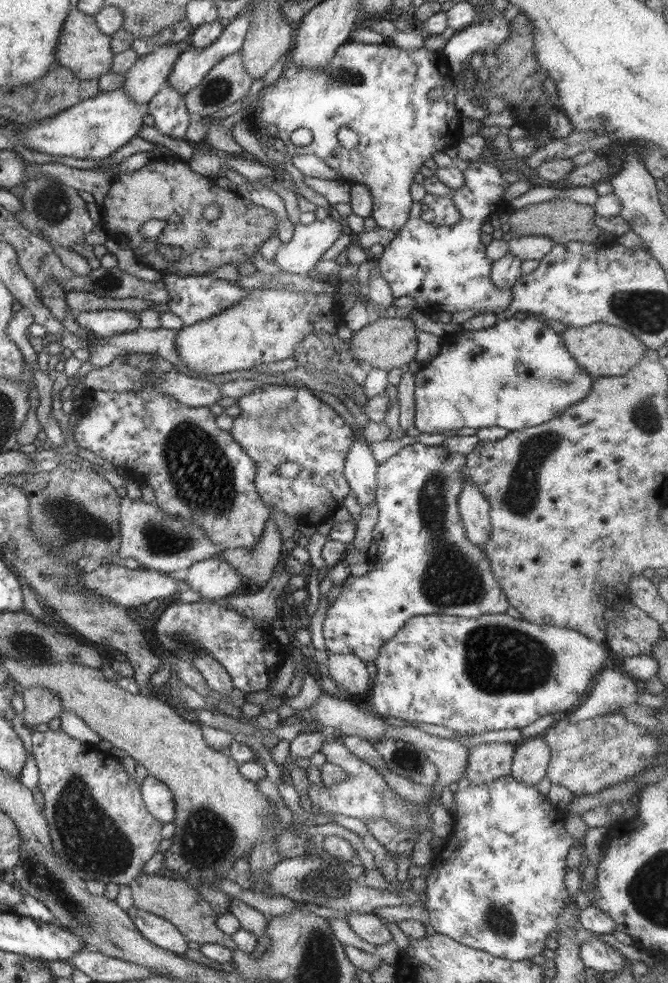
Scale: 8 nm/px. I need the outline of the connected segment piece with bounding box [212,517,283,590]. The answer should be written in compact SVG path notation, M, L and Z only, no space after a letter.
M269 517L265 530L260 535L260 541L251 548L224 549L214 553L212 557L219 556L227 560L239 575L248 579L249 586L260 589L270 580L270 574L276 567L281 555L282 536L276 522Z

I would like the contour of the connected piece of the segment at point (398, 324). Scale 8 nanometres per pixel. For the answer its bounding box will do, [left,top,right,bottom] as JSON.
[349,318,418,372]

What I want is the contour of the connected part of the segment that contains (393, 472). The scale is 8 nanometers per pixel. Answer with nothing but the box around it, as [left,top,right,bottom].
[323,442,510,663]

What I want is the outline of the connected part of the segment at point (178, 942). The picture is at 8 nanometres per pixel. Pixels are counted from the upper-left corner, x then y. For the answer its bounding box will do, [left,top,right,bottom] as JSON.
[127,906,190,955]

